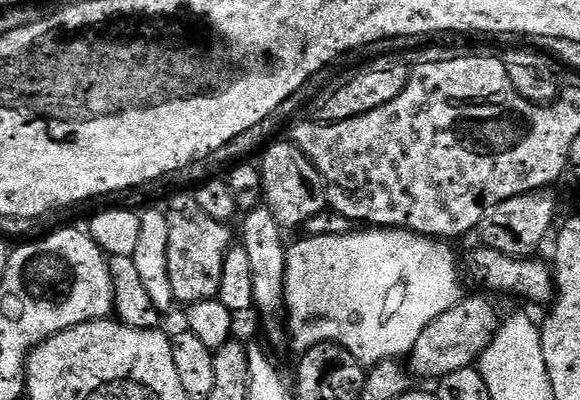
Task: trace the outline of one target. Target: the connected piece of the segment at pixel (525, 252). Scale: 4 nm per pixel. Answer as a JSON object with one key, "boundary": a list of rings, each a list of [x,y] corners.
{"boundary":[[[553,189],[533,190],[512,200],[504,200],[484,212],[476,231],[481,245],[492,248],[509,258],[532,258],[539,253],[542,241],[555,229],[558,218],[558,198]]]}

